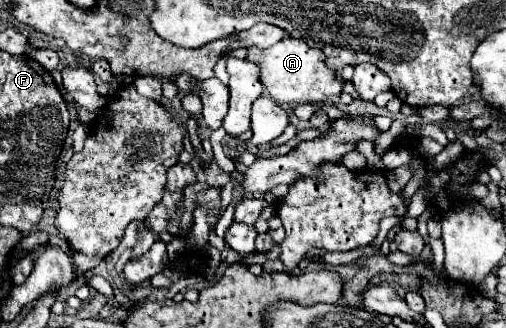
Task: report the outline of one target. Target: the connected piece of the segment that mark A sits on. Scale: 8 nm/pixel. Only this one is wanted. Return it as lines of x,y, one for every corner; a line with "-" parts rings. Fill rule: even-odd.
283,37
277,45
269,49
247,47
247,59
261,69
261,83
265,91
281,105
299,105
299,103
339,103
343,79
337,79
333,71
325,65
325,57
319,49
309,47
303,39

